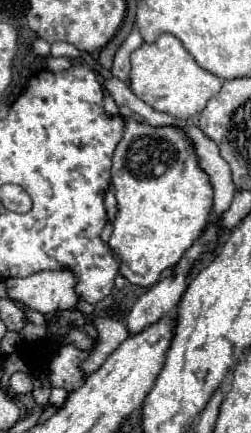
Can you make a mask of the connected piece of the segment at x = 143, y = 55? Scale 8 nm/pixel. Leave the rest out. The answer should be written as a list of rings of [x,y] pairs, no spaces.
[[[163,33],[153,43],[143,43],[131,53],[131,91],[155,111],[167,113],[175,119],[185,121],[199,115],[207,101],[221,91],[221,87],[223,81],[201,69],[183,43],[171,33]]]

